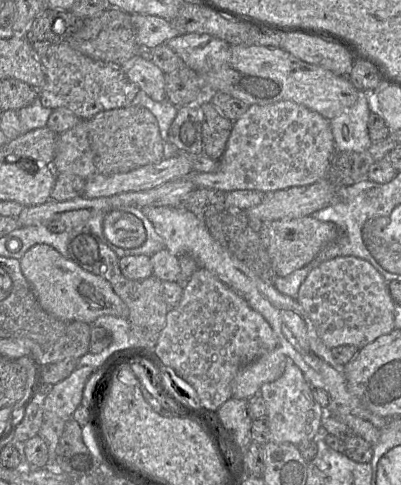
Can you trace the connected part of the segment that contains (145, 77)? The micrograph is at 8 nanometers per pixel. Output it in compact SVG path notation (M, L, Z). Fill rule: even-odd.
M146 51L133 58L124 68L129 80L157 102L167 100L165 90L166 74L146 55Z

